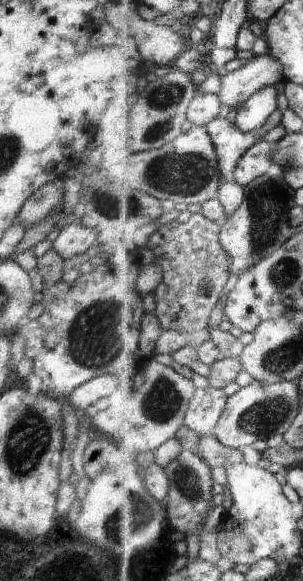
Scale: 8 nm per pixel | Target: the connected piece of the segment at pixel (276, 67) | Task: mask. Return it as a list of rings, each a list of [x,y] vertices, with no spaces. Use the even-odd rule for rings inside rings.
[[[267,52],[221,79],[221,101],[238,112],[238,108],[242,108],[259,90],[279,82],[284,83],[286,68],[276,56]]]

